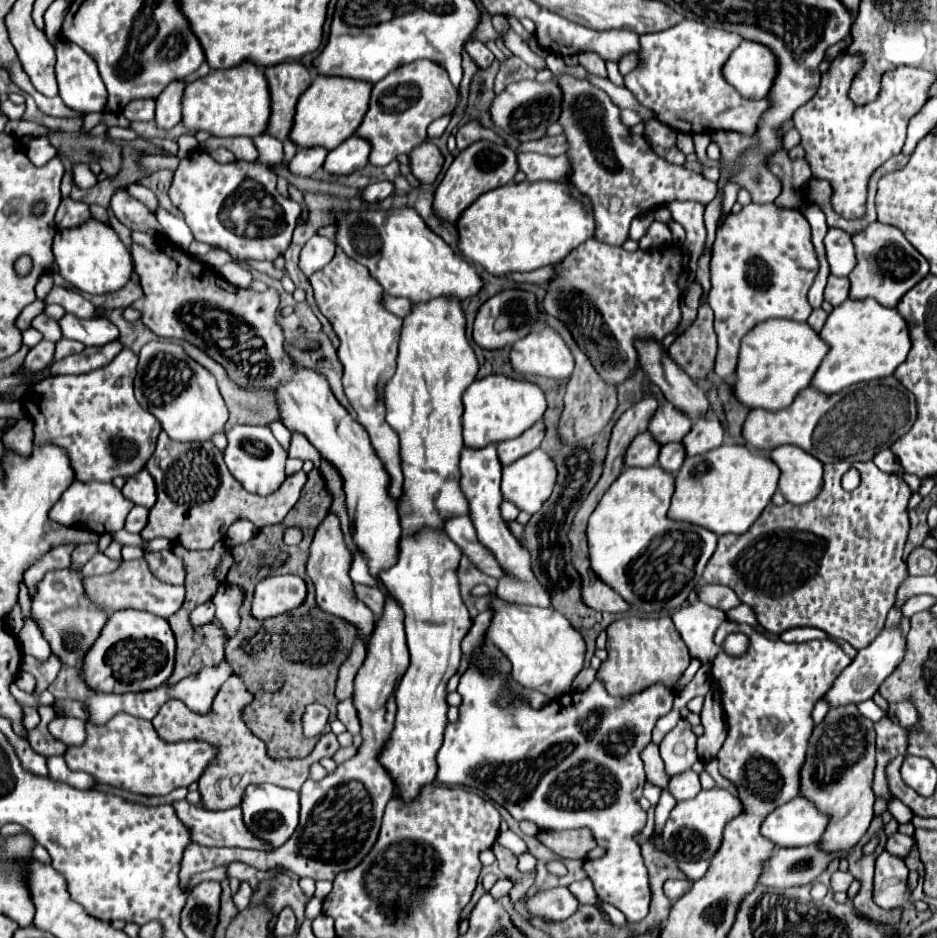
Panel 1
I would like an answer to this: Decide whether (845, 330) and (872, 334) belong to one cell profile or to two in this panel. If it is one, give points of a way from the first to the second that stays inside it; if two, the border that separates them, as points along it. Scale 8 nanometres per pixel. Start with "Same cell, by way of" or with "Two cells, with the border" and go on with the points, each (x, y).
Same cell, by way of (860, 333)

